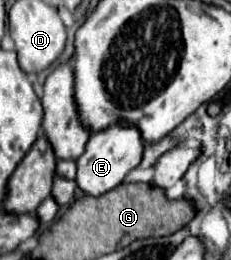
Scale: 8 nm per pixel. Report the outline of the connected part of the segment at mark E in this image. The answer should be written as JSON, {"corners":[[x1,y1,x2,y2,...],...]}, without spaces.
{"corners":[[109,125,89,137,85,153,77,159,77,185,87,193,87,195,103,195,111,189,115,189,119,183,123,183,125,175,135,169,145,151,145,141,135,125]]}

